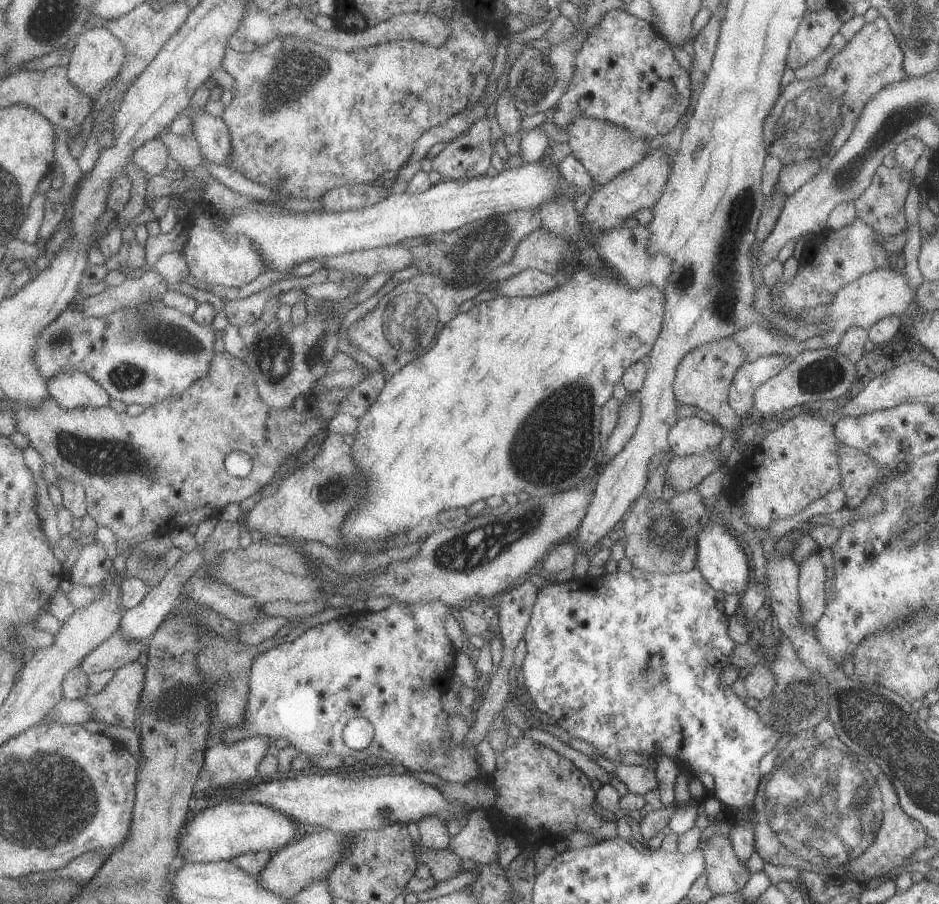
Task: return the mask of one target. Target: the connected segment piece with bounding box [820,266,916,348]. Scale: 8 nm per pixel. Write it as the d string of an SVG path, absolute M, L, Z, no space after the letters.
M895 266L883 267L871 272L859 275L855 280L848 282L836 292L832 298L830 308L824 322L832 326L831 331L825 335L825 344L829 348L835 348L844 330L851 325L857 325L868 329L872 324L886 316L898 315L916 300L916 288L908 283L908 278L903 271L895 271Z

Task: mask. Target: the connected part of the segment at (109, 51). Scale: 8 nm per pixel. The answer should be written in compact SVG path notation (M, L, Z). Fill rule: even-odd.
M107 27L87 29L78 38L74 46L68 68L68 77L77 88L95 99L99 90L105 88L105 84L115 78L119 71L121 72L126 62L125 54L126 46L124 42L118 39Z

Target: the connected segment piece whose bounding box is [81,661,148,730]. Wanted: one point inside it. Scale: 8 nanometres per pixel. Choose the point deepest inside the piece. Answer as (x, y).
(118, 703)

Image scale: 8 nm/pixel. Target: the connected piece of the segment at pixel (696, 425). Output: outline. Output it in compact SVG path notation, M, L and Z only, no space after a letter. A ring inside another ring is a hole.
M695 416L683 417L668 432L668 448L680 457L707 454L721 442L721 431L722 428L714 421L703 421Z

